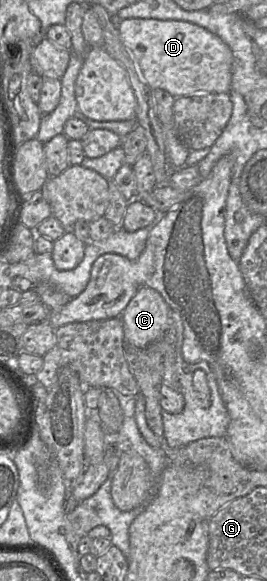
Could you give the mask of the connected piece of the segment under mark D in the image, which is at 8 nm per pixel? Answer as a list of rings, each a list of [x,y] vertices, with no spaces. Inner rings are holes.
[[[153,18],[122,19],[117,24],[120,37],[133,55],[142,82],[168,91],[174,97],[199,93],[228,93],[231,87],[233,55],[229,46],[217,35],[196,24],[178,20]]]

